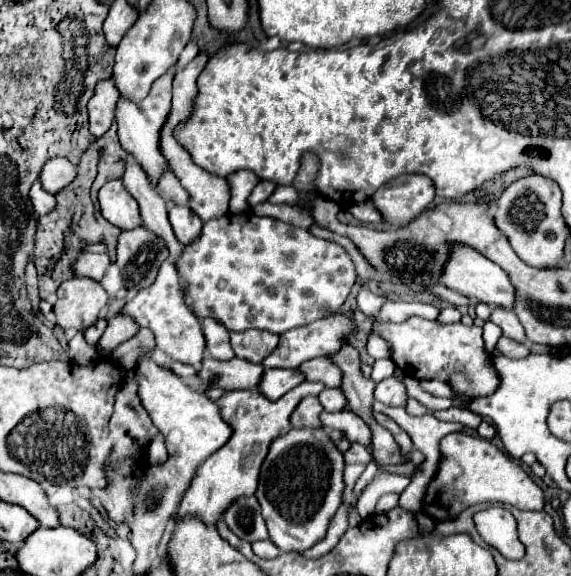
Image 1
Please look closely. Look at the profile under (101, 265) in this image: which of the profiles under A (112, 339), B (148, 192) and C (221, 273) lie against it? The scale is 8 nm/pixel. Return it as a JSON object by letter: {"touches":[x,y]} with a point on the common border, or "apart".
{"A":"apart","B":"apart","C":"apart"}

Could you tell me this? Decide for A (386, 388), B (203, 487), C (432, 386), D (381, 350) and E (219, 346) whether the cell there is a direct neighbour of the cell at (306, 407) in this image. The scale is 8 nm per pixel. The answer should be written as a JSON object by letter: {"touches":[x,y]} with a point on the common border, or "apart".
{"A":"apart","B":{"touches":[297,405]},"C":"apart","D":"apart","E":"apart"}

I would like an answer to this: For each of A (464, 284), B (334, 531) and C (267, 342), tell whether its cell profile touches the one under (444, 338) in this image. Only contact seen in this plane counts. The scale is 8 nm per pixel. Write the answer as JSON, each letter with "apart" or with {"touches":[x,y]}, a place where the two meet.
{"A":"apart","B":"apart","C":"apart"}

